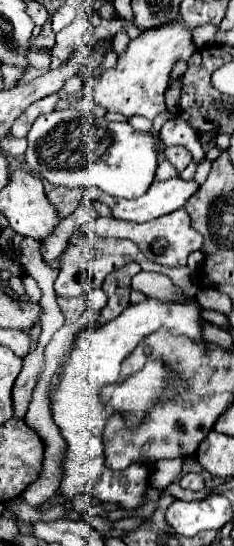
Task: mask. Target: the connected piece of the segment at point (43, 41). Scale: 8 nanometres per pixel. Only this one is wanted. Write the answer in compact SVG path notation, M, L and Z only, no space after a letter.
M47 22L47 26L41 28L39 36L33 38L33 40L29 42L29 46L35 48L35 50L43 50L43 48L53 48L53 46L55 46L55 34L53 34L53 30L51 30L51 22Z

